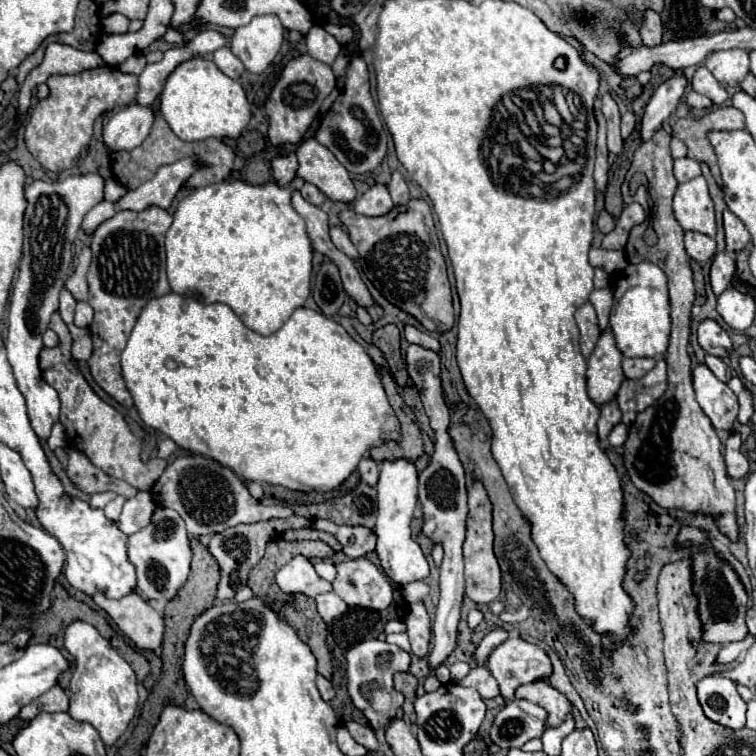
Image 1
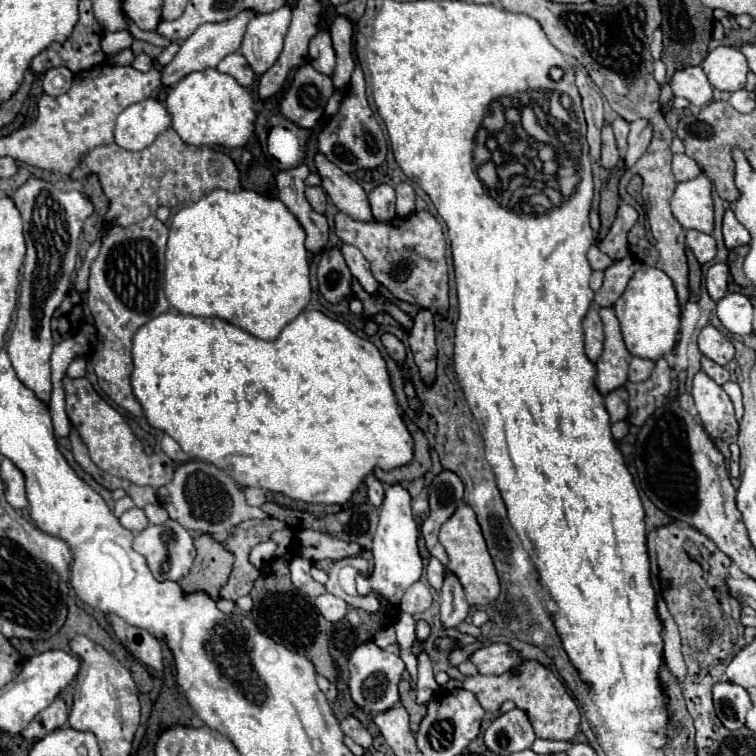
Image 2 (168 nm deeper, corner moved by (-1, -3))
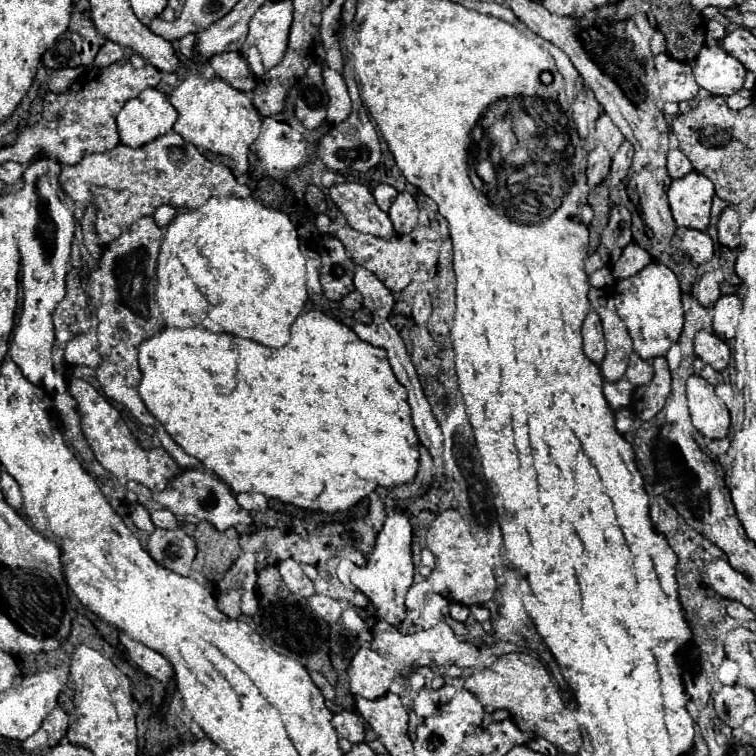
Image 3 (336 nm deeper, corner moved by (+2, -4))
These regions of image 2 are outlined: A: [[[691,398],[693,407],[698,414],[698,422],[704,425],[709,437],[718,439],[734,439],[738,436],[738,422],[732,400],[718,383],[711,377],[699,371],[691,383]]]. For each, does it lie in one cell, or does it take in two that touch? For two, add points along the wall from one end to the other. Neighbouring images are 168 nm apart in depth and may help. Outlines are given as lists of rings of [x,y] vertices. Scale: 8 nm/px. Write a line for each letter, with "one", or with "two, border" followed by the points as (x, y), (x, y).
A: one

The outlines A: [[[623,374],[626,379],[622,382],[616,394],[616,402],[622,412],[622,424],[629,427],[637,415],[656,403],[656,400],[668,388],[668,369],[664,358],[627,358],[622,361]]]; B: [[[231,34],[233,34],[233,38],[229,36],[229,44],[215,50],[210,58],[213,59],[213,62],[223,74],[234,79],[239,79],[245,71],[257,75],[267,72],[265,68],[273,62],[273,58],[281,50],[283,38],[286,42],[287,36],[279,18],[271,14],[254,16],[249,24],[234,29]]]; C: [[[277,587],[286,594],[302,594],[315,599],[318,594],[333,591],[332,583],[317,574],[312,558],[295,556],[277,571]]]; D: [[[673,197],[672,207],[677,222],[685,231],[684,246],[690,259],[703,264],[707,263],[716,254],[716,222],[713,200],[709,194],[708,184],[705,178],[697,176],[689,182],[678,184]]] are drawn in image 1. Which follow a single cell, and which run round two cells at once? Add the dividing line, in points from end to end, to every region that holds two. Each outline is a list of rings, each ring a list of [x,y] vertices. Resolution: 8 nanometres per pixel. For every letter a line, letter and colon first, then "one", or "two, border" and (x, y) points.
A: two, border (657, 358), (648, 372), (638, 378), (626, 379)
B: two, border (229, 44), (230, 50), (244, 65), (246, 70)
C: one
D: two, border (685, 231), (698, 231), (714, 239)

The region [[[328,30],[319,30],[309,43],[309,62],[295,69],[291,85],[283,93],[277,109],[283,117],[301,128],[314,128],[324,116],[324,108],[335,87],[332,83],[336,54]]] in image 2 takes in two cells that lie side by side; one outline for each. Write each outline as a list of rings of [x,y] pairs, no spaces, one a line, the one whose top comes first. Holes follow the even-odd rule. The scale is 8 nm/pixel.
[[[319,30],[309,43],[309,62],[316,71],[333,78],[336,54],[328,30]]]
[[[310,62],[295,69],[291,85],[283,93],[277,109],[301,128],[314,128],[324,116],[324,108],[335,87],[332,78],[316,71]]]

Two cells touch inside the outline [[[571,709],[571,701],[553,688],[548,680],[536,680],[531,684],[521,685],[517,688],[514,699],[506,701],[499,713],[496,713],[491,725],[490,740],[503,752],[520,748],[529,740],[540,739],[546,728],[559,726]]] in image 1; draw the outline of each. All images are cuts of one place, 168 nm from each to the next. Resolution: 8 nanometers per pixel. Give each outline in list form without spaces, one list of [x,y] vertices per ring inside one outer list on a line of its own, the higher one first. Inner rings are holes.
[[[536,680],[531,684],[521,685],[514,697],[541,706],[548,713],[546,721],[548,727],[559,726],[572,709],[571,701],[565,697],[565,694],[553,688],[548,680]]]
[[[514,697],[496,713],[490,730],[490,740],[503,752],[520,748],[529,740],[540,739],[545,733],[548,713],[526,699]]]

